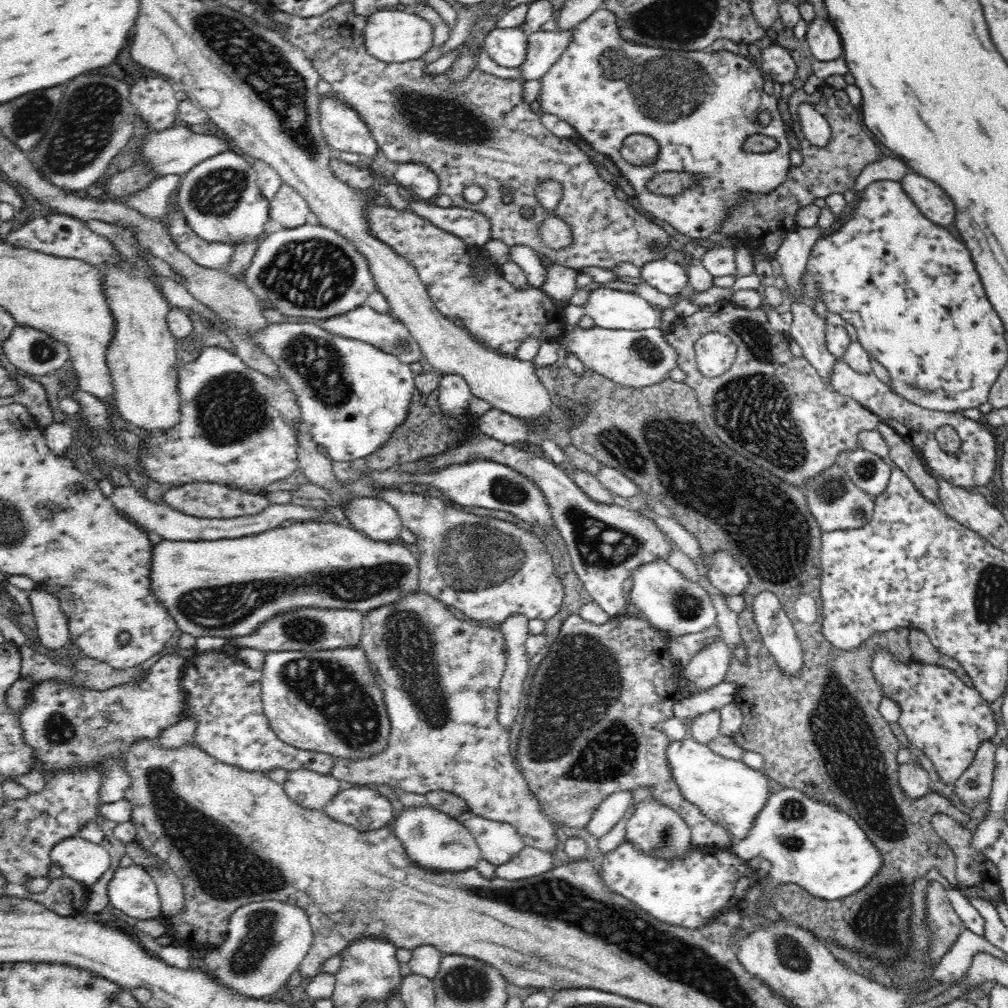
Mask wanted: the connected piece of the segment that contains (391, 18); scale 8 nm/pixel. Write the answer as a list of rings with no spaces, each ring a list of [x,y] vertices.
[[[402,7],[380,8],[366,17],[364,47],[372,57],[385,63],[403,63],[420,58],[432,46],[433,27],[430,22]]]

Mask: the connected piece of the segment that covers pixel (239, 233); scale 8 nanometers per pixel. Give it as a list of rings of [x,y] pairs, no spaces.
[[[234,151],[220,152],[185,173],[178,187],[178,208],[189,228],[208,244],[252,244],[265,236],[269,200],[259,187],[254,168]]]

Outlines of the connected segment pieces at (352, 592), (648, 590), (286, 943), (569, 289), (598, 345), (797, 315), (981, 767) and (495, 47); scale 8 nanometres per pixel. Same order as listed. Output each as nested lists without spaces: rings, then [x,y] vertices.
[[[295,521],[288,526],[272,528],[252,536],[244,538],[236,537],[236,540],[206,540],[191,541],[179,540],[170,541],[164,539],[162,542],[153,545],[152,549],[152,568],[150,573],[151,589],[155,595],[166,605],[170,616],[177,622],[178,628],[186,634],[200,636],[224,636],[224,637],[243,637],[251,635],[260,626],[270,621],[270,618],[282,614],[282,612],[292,612],[298,608],[316,609],[352,609],[360,612],[368,611],[384,606],[384,604],[400,600],[400,596],[419,590],[418,588],[418,559],[414,554],[400,543],[388,543],[387,541],[375,541],[366,535],[350,529],[348,526],[340,525],[340,522],[320,522],[314,521]]]
[[[666,559],[639,566],[628,578],[631,601],[643,612],[652,625],[670,637],[694,634],[717,624],[713,598],[698,583],[684,578],[668,565]]]
[[[267,900],[245,904],[229,918],[228,938],[217,949],[202,956],[208,972],[232,989],[252,998],[271,998],[299,968],[313,943],[308,915],[295,904]]]
[[[562,265],[548,267],[548,276],[541,288],[548,297],[561,303],[569,304],[573,295],[578,291],[578,270]]]
[[[576,325],[572,328],[572,332],[566,336],[566,340],[560,345],[567,352],[568,356],[576,356],[582,362],[582,365],[584,365],[586,371],[596,372],[597,375],[604,376],[610,381],[622,384],[624,387],[655,387],[658,382],[664,378],[668,378],[668,372],[672,368],[677,367],[676,358],[678,358],[678,355],[666,343],[665,334],[658,326],[644,330],[614,330],[600,328],[596,325],[584,329]]]
[[[805,298],[801,302],[792,304],[793,322],[788,336],[790,340],[798,343],[803,350],[803,356],[822,378],[822,383],[830,391],[835,391],[835,388],[831,386],[831,376],[838,359],[826,349],[824,330],[827,324],[816,315],[813,308],[814,306]]]
[[[984,742],[969,768],[954,782],[954,793],[964,807],[975,808],[989,796],[995,770],[996,746]]]
[[[524,25],[513,28],[497,28],[485,38],[483,50],[498,66],[519,68],[524,62],[529,36]]]

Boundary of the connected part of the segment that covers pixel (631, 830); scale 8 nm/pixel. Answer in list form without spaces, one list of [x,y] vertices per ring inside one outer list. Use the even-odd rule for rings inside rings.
[[[647,799],[636,805],[634,813],[627,819],[626,826],[624,826],[626,842],[632,844],[645,856],[664,859],[664,861],[688,858],[692,854],[694,846],[691,842],[691,833],[688,823],[685,823],[676,811],[672,811],[670,807],[658,801]]]

